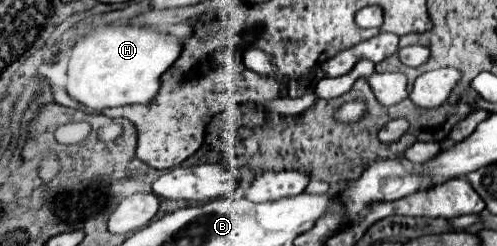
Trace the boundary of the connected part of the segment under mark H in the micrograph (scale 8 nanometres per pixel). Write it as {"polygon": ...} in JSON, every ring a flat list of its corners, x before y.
{"polygon":[[131,21,107,25,71,47,69,81,65,89,75,101,93,111,129,103,149,103,157,95,159,77,175,63,181,49,183,41,171,39,159,27,133,25]]}

